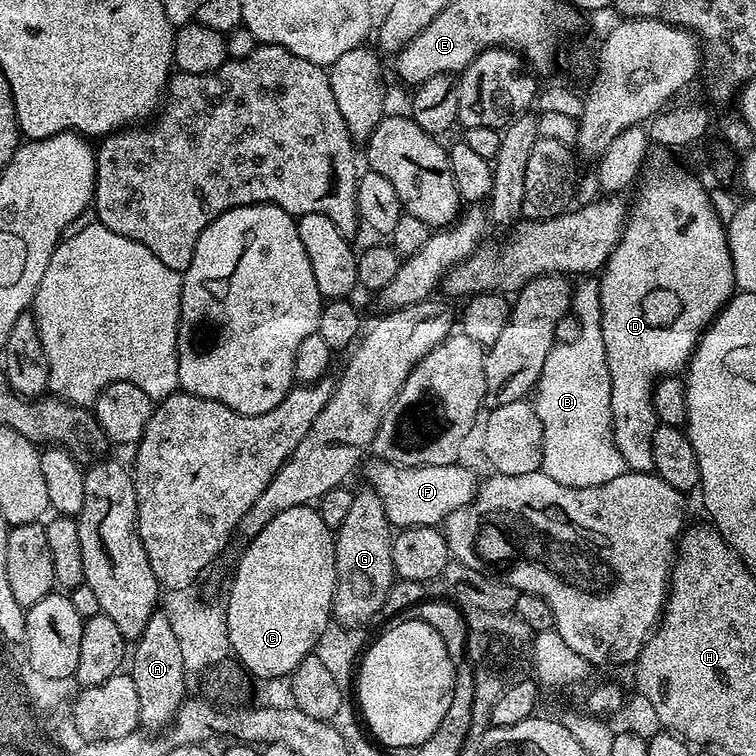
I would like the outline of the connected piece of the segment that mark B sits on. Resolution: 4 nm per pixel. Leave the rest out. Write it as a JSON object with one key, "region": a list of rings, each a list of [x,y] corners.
{"region":[[[588,274],[575,281],[570,292],[570,316],[576,319],[580,329],[573,340],[561,339],[546,354],[546,366],[542,366],[540,381],[534,392],[534,405],[542,424],[542,470],[554,482],[571,488],[602,486],[626,471],[622,454],[614,446],[612,437],[612,411],[610,410],[610,370],[606,363],[606,346],[602,342],[602,306],[600,305],[600,281]]]}

